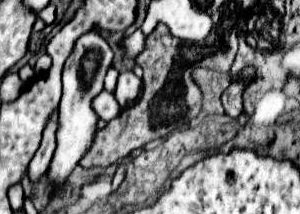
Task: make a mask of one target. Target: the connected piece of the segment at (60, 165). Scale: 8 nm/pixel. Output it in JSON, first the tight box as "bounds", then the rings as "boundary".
{"bounds":[47,32,113,192],"boundary":[[[87,32],[83,34],[71,56],[65,62],[63,68],[63,98],[59,104],[59,128],[57,128],[57,148],[53,154],[53,160],[47,170],[47,184],[51,186],[53,192],[57,192],[65,180],[73,174],[73,170],[79,166],[81,158],[85,156],[85,150],[89,152],[93,144],[93,136],[97,132],[97,122],[99,116],[93,110],[91,102],[93,98],[103,90],[103,78],[105,72],[109,70],[113,60],[113,50],[105,42],[105,38],[99,32]]]}

